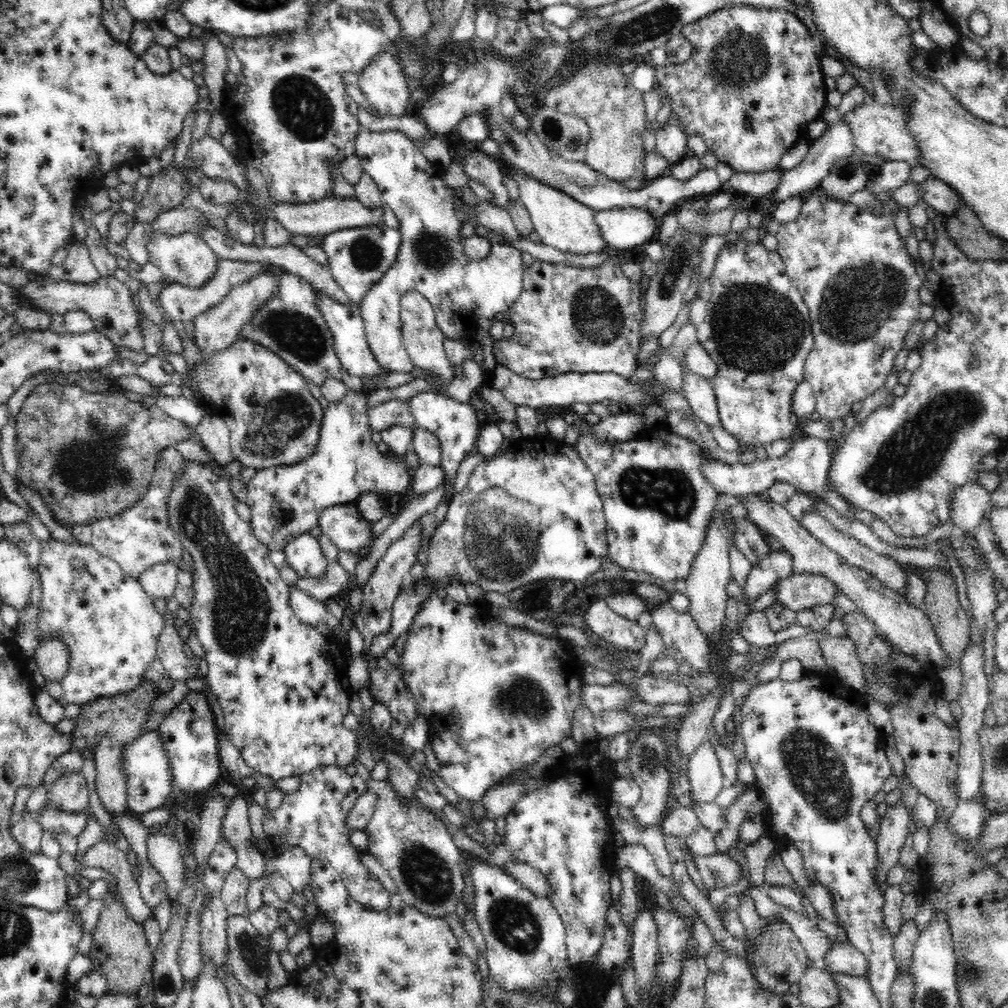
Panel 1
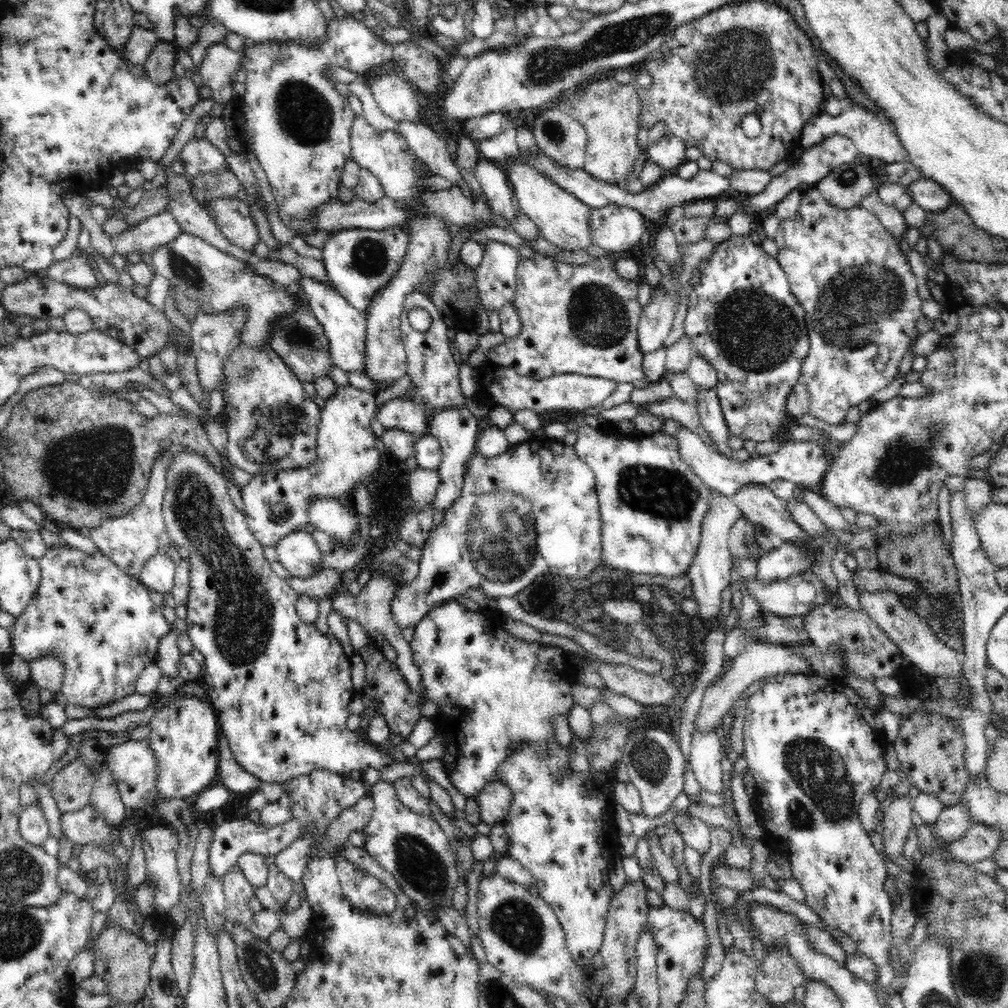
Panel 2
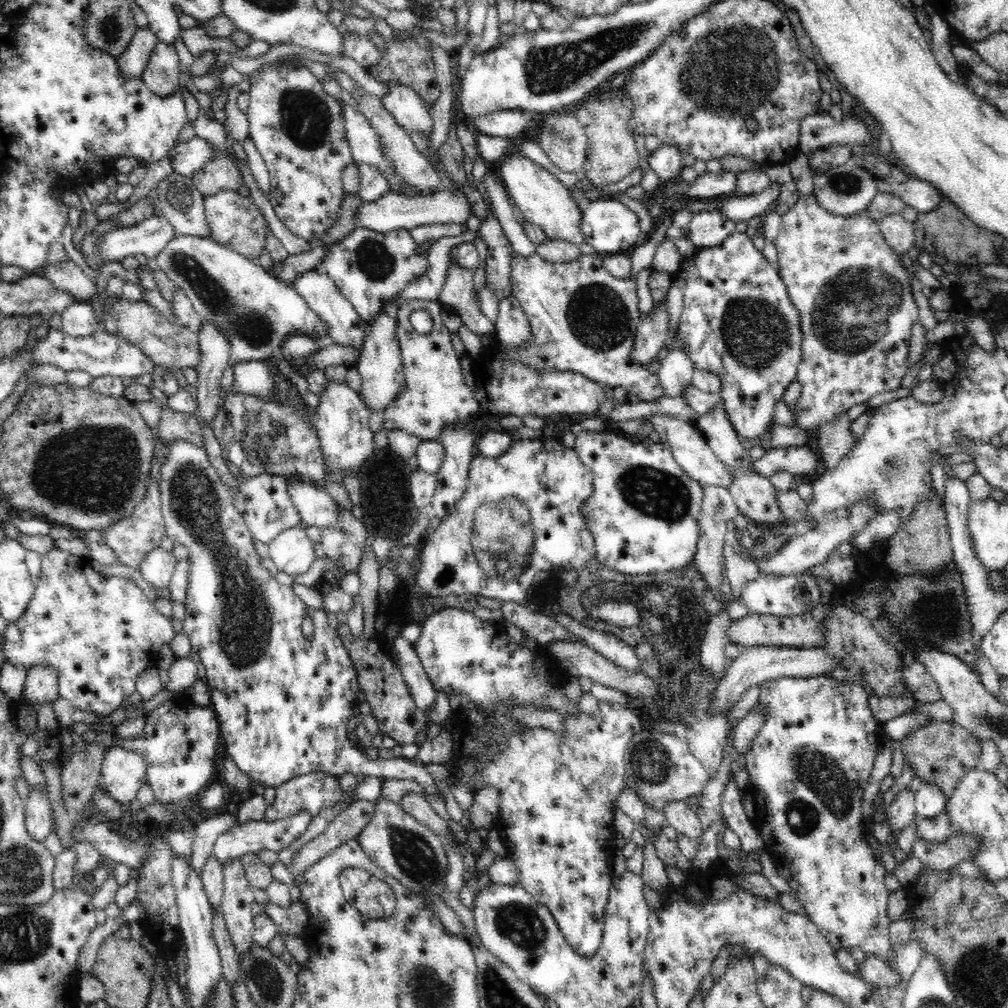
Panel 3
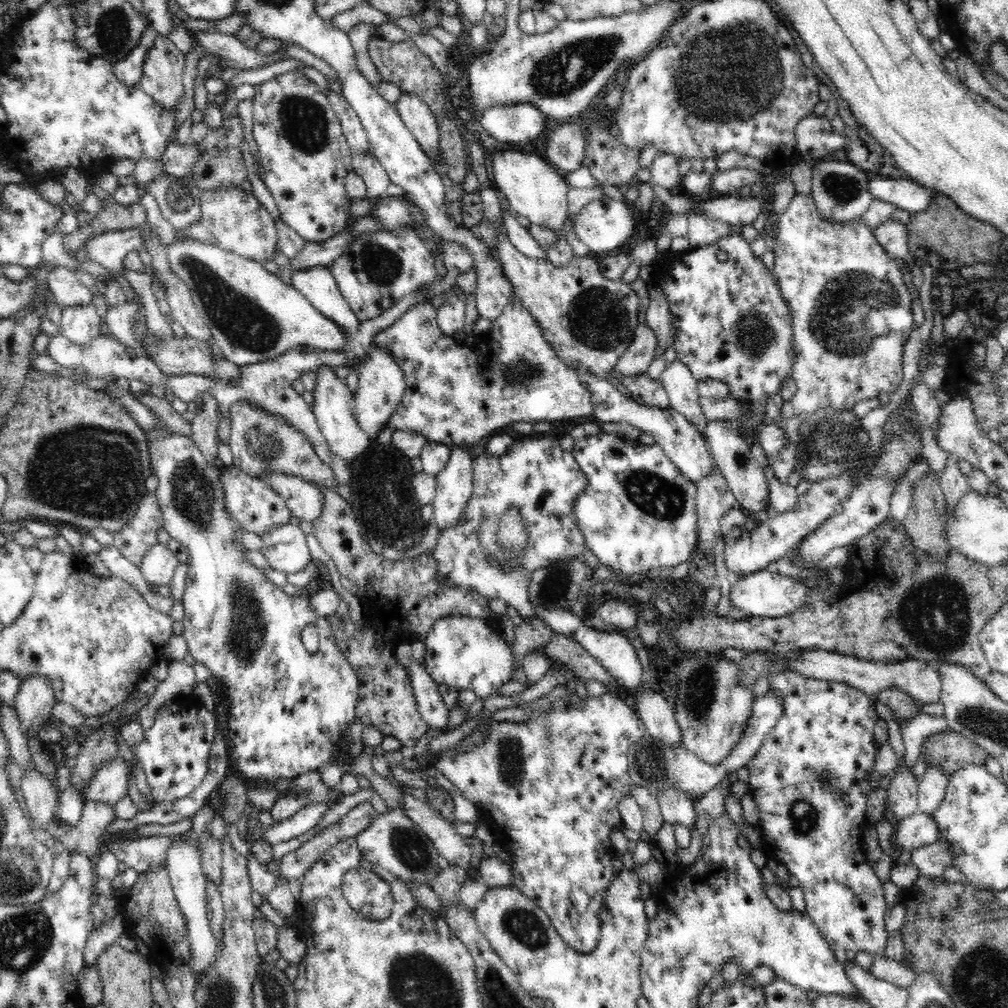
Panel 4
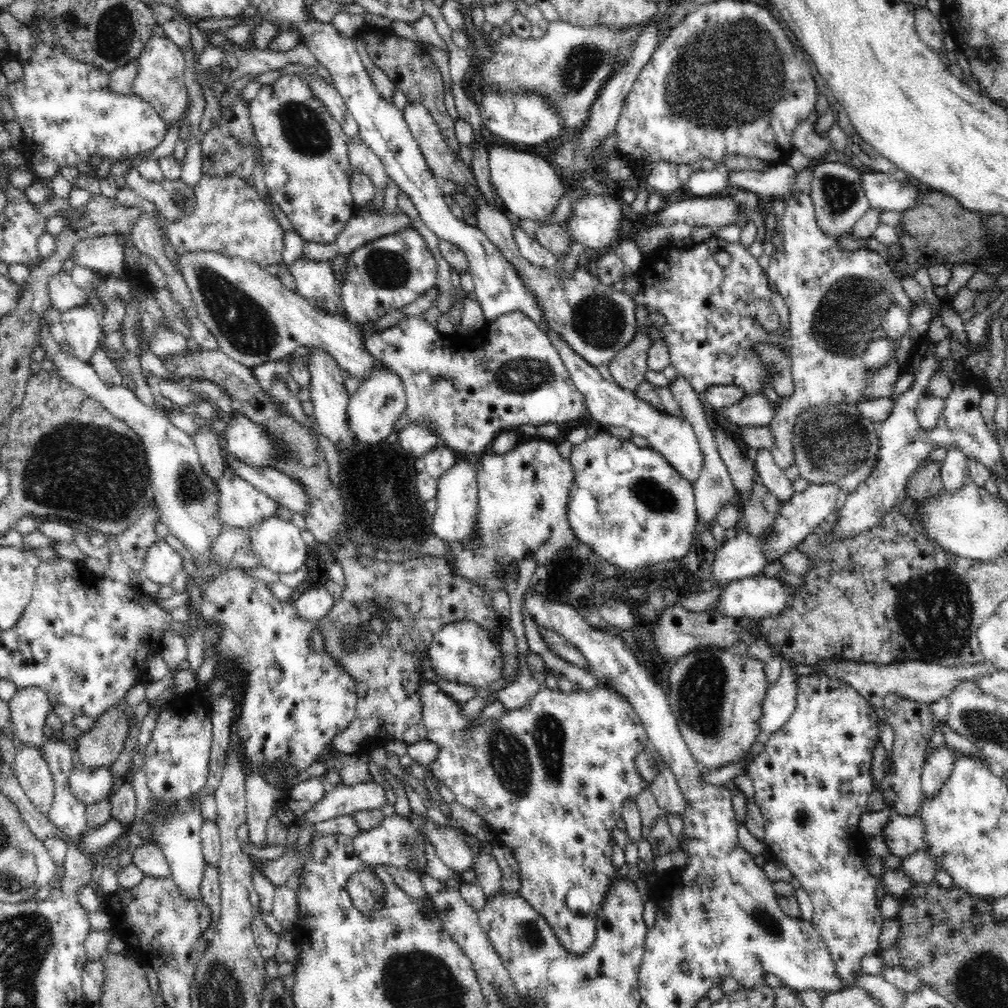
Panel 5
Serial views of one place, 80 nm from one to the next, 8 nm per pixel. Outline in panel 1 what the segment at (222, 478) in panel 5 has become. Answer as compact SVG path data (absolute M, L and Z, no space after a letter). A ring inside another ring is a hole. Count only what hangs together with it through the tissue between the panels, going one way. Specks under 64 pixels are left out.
M352 392L340 402L332 402L323 410L319 442L306 460L299 464L280 465L262 470L246 483L247 502L250 509L250 526L258 540L268 550L284 550L284 546L302 533L309 533L318 526L318 516L324 508L334 504L356 504L362 494L402 494L410 489L411 469L394 454L382 454L370 437L368 405L364 392Z

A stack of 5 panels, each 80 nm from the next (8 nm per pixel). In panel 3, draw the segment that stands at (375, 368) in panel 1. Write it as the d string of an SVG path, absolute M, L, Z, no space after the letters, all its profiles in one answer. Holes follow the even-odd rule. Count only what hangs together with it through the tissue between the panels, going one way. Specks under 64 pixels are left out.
M314 269L312 271L300 274L294 280L294 288L300 293L300 296L310 307L310 310L318 315L320 321L324 321L328 325L328 335L330 335L330 344L340 347L352 347L358 353L363 350L365 337L367 336L367 326L364 320L358 315L358 312L352 307L350 301L336 288L334 281L324 272Z

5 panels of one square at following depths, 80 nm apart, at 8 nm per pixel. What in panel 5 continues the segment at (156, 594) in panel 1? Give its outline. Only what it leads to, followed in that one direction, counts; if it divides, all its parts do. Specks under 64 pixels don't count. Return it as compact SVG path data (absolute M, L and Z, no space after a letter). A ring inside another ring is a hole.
M165 540L156 541L147 550L143 574L159 586L168 586L182 569L181 557Z

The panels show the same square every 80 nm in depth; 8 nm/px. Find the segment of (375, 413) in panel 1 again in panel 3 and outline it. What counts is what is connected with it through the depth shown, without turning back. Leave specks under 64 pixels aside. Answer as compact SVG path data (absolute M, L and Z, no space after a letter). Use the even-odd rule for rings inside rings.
M512 295L504 298L498 304L498 316L495 323L494 334L498 338L496 344L486 348L479 356L474 358L472 362L473 373L475 376L475 386L467 387L464 374L460 365L461 357L457 356L451 342L451 333L444 326L442 321L443 305L438 301L429 301L424 299L412 299L402 304L399 308L397 317L397 338L399 341L399 348L402 352L403 366L405 369L405 385L404 392L396 397L390 403L386 410L382 413L383 428L387 431L402 430L408 434L416 436L419 440L440 440L441 432L446 427L462 426L466 423L474 423L474 431L477 434L482 434L481 426L488 422L498 420L502 415L514 415L517 417L525 414L532 414L538 417L545 418L553 414L589 414L594 415L600 405L600 400L611 389L606 384L600 384L571 371L553 371L553 372L536 372L534 369L528 369L525 364L512 361L512 359L498 360L498 352L510 352L512 348L524 348L526 344L532 342L532 328L530 328L530 321L526 319L526 314ZM416 309L422 309L430 314L434 327L432 332L428 334L418 334L410 323L410 316Z

